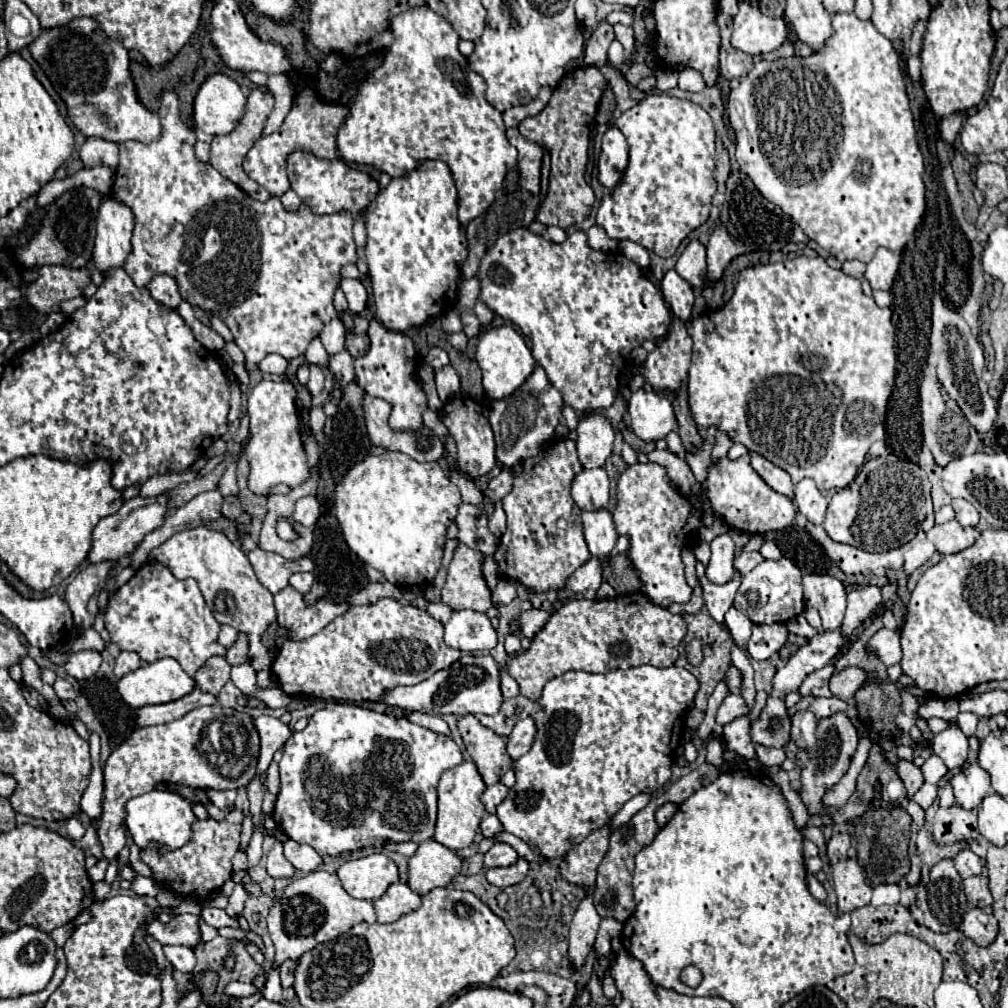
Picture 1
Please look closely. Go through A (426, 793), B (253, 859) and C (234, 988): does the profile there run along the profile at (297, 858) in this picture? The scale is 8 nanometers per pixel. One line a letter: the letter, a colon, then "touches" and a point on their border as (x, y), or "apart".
A: touches (308, 845)
B: apart
C: apart

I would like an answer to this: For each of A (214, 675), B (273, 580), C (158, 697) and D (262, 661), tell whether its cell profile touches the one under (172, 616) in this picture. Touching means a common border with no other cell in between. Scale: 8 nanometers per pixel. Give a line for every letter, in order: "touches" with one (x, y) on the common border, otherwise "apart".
A: touches (206, 662)
B: apart
C: touches (176, 661)
D: touches (195, 582)

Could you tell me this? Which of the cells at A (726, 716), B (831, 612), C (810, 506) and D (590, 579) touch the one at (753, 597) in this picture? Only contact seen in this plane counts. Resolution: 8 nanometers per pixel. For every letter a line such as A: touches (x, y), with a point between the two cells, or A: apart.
A: apart
B: touches (803, 590)
C: apart
D: apart

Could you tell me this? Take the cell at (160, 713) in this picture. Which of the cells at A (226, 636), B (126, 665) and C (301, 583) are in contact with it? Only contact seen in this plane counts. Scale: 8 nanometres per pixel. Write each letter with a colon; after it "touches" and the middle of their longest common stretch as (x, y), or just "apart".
A: apart
B: apart
C: apart

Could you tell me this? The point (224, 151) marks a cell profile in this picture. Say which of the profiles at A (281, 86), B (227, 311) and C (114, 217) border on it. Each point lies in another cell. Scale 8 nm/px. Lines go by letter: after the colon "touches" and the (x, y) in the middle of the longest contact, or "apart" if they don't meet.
A: touches (272, 110)
B: touches (237, 185)
C: apart

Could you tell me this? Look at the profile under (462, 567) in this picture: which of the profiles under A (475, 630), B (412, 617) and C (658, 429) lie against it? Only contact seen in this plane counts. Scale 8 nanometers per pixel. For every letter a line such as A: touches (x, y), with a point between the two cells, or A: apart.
A: touches (470, 609)
B: apart
C: apart

